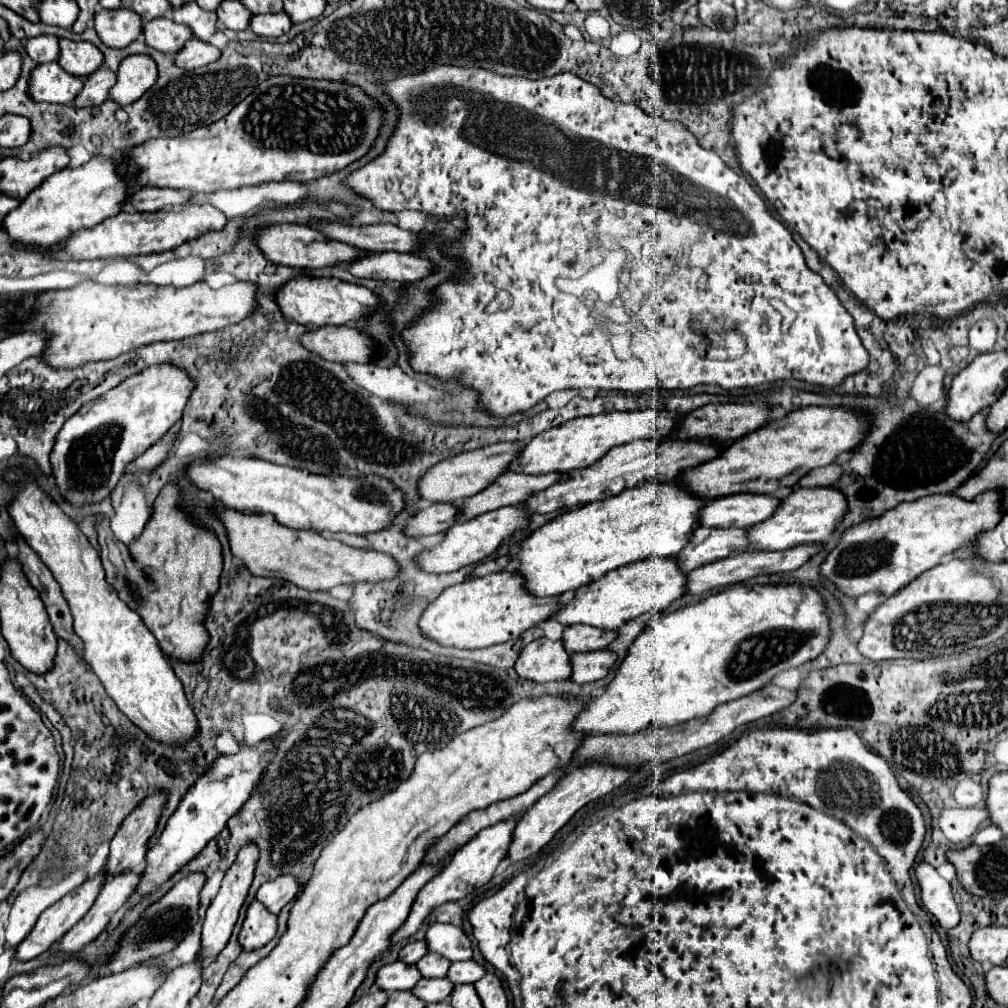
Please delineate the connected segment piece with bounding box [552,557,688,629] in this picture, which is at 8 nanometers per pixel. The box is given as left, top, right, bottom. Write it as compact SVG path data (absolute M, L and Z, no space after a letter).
M650 557L646 561L622 565L622 569L606 573L606 577L576 589L574 599L560 607L552 619L562 625L586 623L598 629L618 629L626 621L632 621L648 611L668 609L676 599L686 595L686 581L686 573L682 573L676 557Z

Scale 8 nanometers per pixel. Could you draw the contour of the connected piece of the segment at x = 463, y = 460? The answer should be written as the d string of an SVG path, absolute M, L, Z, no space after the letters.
M504 441L504 443L494 443L494 445L488 445L488 447L476 449L476 451L468 451L468 453L460 453L460 455L448 457L448 459L440 461L438 465L434 465L432 469L428 469L424 473L424 477L418 483L420 497L430 499L434 503L442 501L442 503L456 503L456 505L460 505L460 501L466 501L474 493L486 489L486 485L490 485L496 477L506 473L510 463L520 455L522 447L524 445Z

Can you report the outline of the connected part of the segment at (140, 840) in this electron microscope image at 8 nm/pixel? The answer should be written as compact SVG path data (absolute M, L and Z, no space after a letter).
M154 791L150 797L144 797L144 801L138 803L138 807L122 821L120 829L116 831L116 835L110 843L110 857L108 857L108 865L106 865L106 873L110 877L114 877L114 875L118 875L126 869L138 869L140 871L142 865L146 865L148 839L154 835L164 807L166 807L166 793L164 791Z

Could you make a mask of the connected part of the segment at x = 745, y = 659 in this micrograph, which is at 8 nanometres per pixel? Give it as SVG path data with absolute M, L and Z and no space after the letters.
M808 585L728 587L694 607L650 619L606 693L590 699L572 727L584 733L638 733L706 717L716 705L768 685L782 669L816 659L830 637L826 603Z

